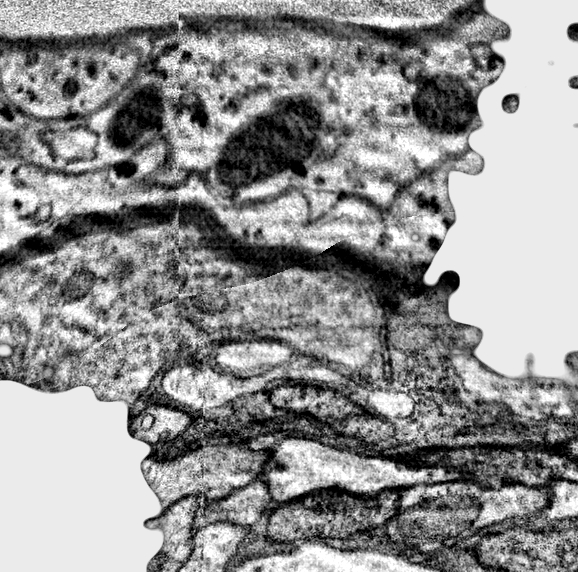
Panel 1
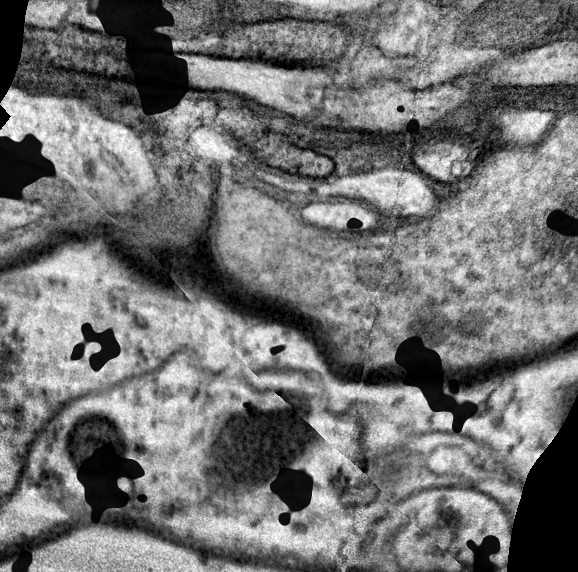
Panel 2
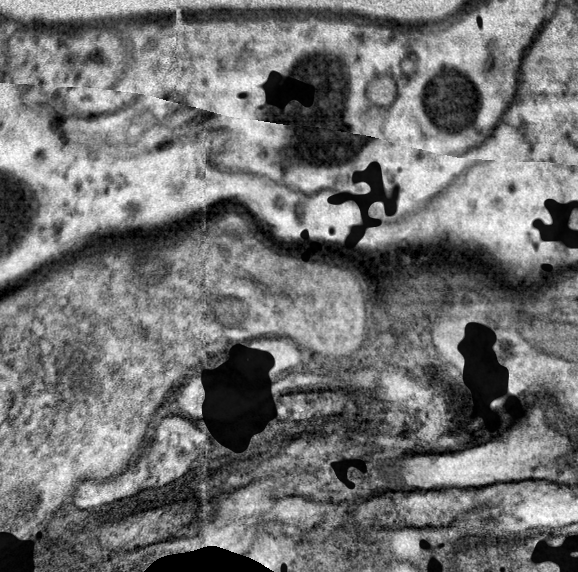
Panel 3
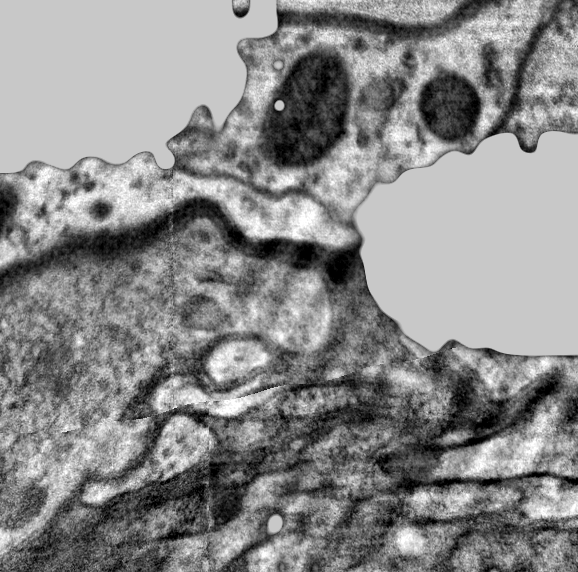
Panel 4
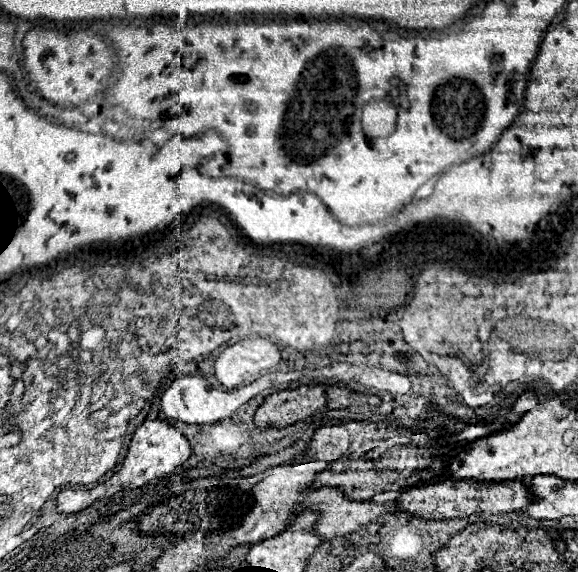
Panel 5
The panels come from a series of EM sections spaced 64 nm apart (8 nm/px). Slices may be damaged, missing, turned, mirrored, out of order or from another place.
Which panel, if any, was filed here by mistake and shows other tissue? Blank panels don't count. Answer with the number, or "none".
none

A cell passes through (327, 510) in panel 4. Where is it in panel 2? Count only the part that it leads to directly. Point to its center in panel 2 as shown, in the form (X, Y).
(370, 63)

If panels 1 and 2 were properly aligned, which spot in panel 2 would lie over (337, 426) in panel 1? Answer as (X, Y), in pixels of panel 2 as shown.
(273, 129)

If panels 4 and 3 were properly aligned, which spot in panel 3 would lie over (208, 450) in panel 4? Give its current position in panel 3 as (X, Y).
(205, 455)

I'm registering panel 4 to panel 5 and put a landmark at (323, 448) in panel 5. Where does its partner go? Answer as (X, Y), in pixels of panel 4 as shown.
(352, 442)

